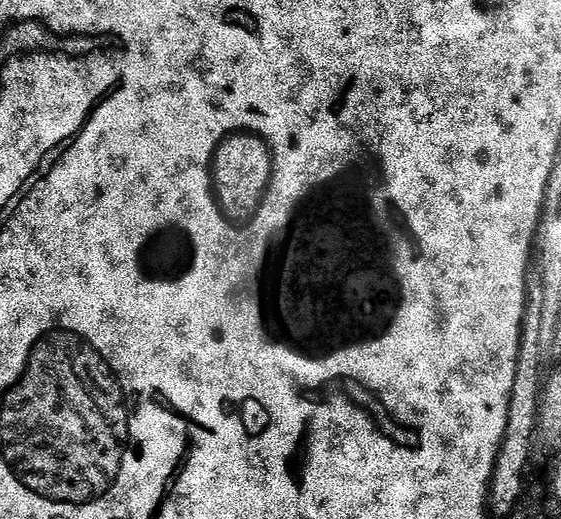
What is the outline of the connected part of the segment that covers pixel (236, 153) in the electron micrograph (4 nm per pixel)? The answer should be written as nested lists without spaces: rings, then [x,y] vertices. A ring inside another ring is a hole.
[[[236,133],[228,136],[216,148],[212,159],[212,189],[226,218],[239,220],[246,217],[259,207],[260,199],[268,188],[269,178],[272,176],[272,156],[260,136],[252,133]]]

